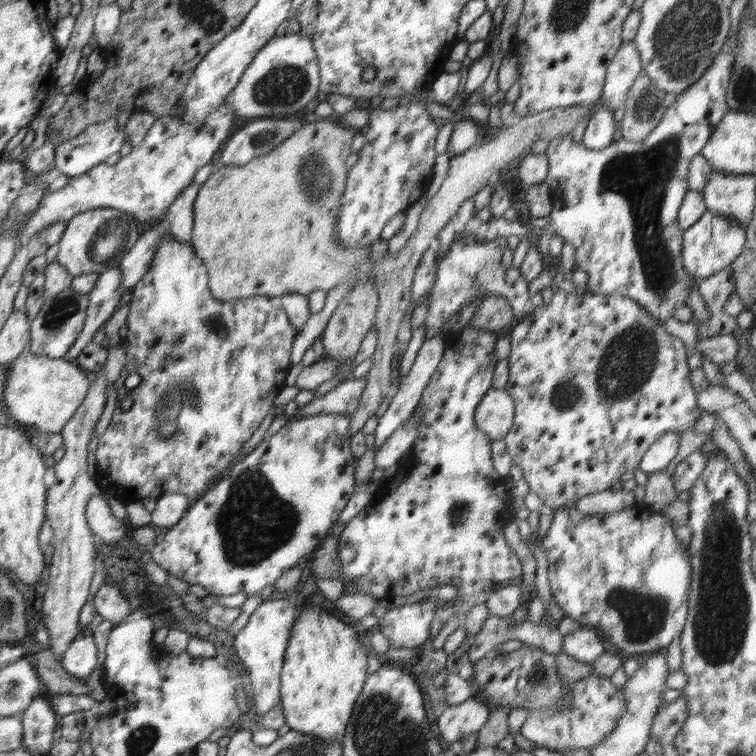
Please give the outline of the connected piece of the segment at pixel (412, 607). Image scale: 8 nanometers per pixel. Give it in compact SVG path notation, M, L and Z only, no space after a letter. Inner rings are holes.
M425 599L412 604L392 607L379 619L377 630L388 638L392 648L416 648L424 644L431 634L430 625L434 619L436 607L434 599Z

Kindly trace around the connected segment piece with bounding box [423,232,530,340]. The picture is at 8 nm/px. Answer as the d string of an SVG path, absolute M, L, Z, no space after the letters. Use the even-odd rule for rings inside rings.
M468 232L451 242L448 254L439 260L436 281L429 296L428 312L423 322L426 331L425 340L443 334L442 329L448 318L478 294L486 294L485 297L503 296L510 303L516 319L523 317L526 312L524 308L530 298L529 287L519 270L502 266L502 254L507 248L505 237L478 242Z

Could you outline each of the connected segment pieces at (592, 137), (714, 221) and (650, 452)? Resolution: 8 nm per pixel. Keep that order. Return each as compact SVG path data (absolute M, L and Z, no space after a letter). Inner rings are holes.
M598 108L587 121L582 136L582 145L586 149L602 149L614 142L614 133L618 128L619 112Z
M706 212L690 228L683 232L682 262L688 274L696 280L710 278L713 274L724 270L736 260L746 242L746 224L722 214Z
M664 433L656 442L653 442L644 453L639 467L646 474L663 471L672 462L678 452L680 434Z

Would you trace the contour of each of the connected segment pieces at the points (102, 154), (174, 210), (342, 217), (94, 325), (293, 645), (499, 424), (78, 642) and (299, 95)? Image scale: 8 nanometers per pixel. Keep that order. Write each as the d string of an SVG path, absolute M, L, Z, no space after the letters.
M108 119L87 126L76 138L62 142L55 147L55 167L49 178L55 181L63 181L68 177L75 177L88 172L97 164L120 152L124 144L124 131L117 125L117 119Z
M193 182L168 207L163 222L168 225L169 236L174 240L192 245L193 204L201 184Z
M327 94L325 101L339 116L355 107L368 111L367 125L361 130L366 145L358 154L360 158L356 165L348 171L335 232L337 241L345 247L368 247L378 240L382 228L394 214L406 211L424 196L430 184L434 159L438 156L435 151L438 126L420 97L389 110L341 94Z
M116 267L99 273L96 285L88 296L87 317L81 335L63 356L67 361L76 361L83 352L83 346L92 340L94 333L100 330L100 326L117 311L127 298L128 293L122 288L121 270Z
M305 606L301 611L296 616L297 620L294 621L285 650L279 704L283 708L283 717L288 728L303 732L311 740L321 738L327 744L339 744L344 740L356 699L360 696L369 675L369 645L359 639L362 632L353 621L351 624L344 624L342 620L338 620L332 614L327 614L320 607Z
M491 388L476 407L476 426L491 440L502 440L511 429L515 404L505 388Z
M80 634L69 644L60 662L60 670L68 672L75 679L83 680L92 674L97 666L96 644L91 634Z
M299 34L274 36L253 58L226 100L236 118L292 116L317 97L320 70L310 38Z

